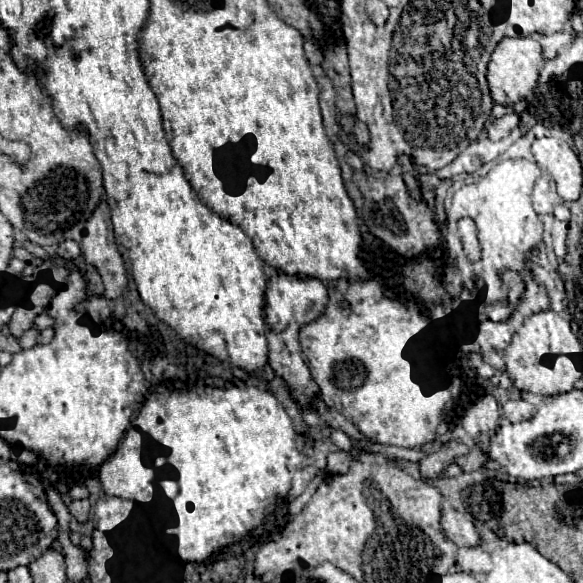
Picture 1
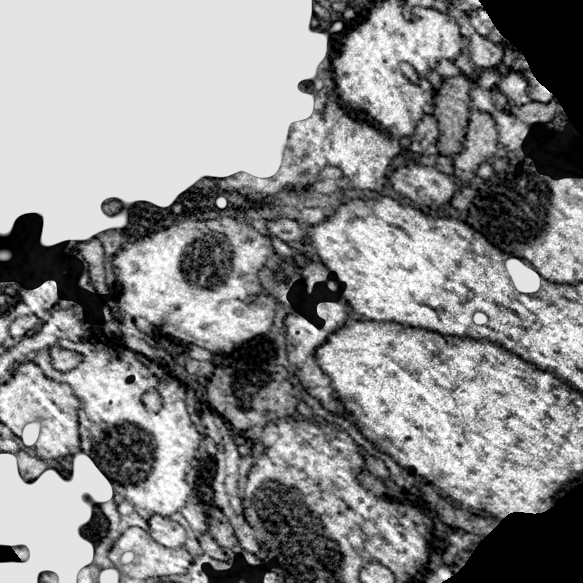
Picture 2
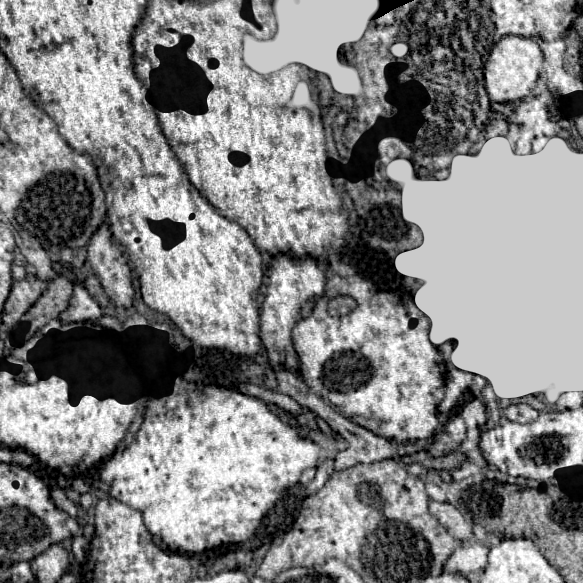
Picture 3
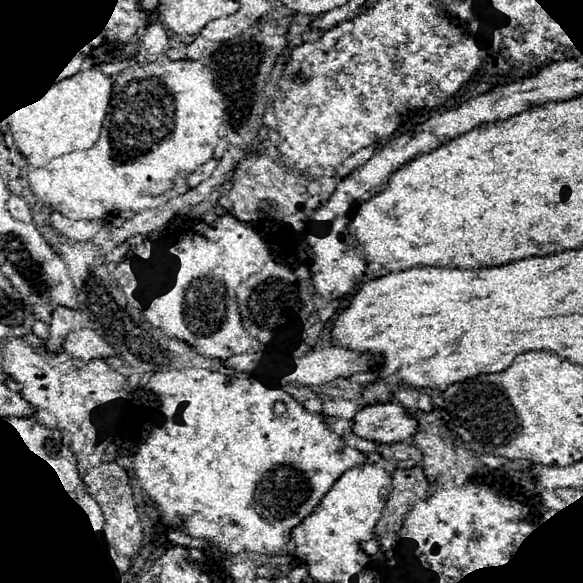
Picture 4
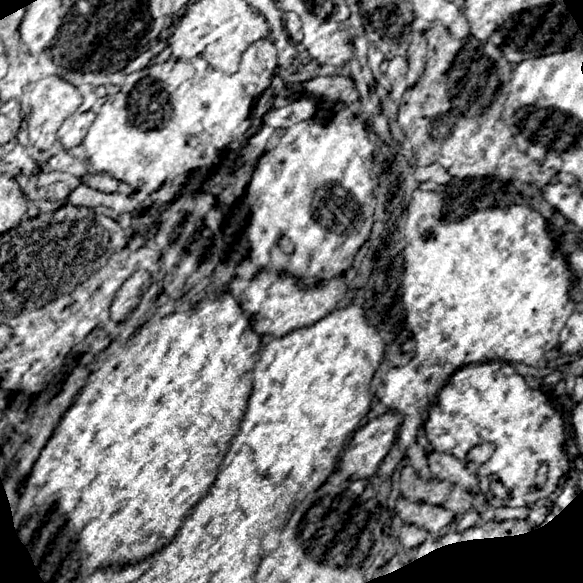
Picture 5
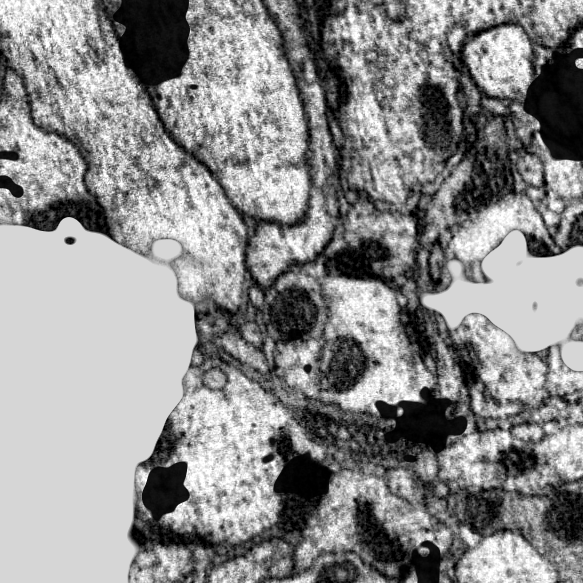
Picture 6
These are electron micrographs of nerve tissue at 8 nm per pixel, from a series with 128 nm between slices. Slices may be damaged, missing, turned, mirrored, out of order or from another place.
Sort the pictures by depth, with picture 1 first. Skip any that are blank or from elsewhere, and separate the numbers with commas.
1, 3, 5, 2, 6, 4

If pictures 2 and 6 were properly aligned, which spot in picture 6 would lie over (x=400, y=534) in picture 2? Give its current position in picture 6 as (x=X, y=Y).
(x=350, y=33)

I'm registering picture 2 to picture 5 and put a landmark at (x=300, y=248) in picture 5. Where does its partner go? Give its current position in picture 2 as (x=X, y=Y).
(x=247, y=289)

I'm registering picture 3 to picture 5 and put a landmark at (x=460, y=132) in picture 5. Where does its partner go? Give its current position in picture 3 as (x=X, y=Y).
(x=352, y=515)

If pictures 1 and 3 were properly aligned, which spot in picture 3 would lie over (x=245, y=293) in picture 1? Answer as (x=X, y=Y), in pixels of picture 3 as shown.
(x=245, y=293)

